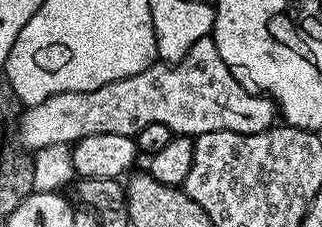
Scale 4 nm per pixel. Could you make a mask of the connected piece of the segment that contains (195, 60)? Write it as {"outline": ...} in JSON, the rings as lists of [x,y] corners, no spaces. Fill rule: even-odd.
{"outline":[[[209,36],[198,40],[181,62],[169,64],[157,61],[150,68],[138,72],[129,78],[106,84],[102,88],[94,88],[90,92],[62,92],[58,96],[50,96],[37,106],[29,106],[21,113],[18,123],[18,142],[21,147],[35,152],[49,148],[54,144],[75,144],[86,136],[99,134],[131,134],[139,135],[139,130],[147,126],[165,126],[176,136],[195,136],[206,132],[229,130],[253,134],[272,129],[278,118],[278,107],[271,98],[253,92],[237,75],[231,66],[218,56],[215,40]]]}

